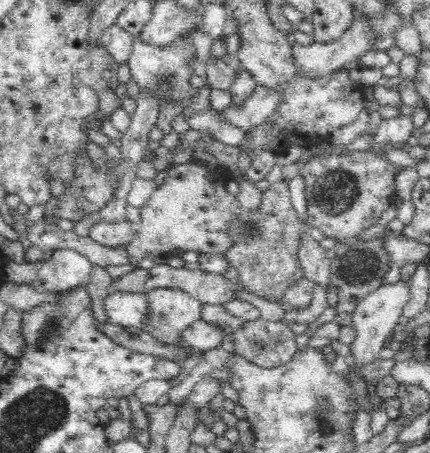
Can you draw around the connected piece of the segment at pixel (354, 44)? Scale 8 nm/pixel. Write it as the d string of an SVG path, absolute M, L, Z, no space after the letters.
M355 18L341 38L328 43L315 41L306 45L295 41L292 53L301 71L321 78L330 70L347 68L347 62L352 65L355 58L359 58L368 49L367 35L362 19Z

